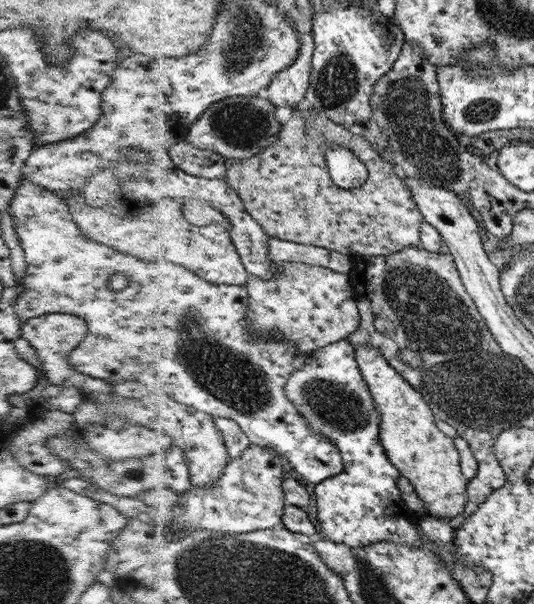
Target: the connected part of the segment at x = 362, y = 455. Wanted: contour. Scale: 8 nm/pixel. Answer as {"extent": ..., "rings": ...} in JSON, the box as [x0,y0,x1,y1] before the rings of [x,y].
{"extent":[288,339,422,548],"rings":[[[347,339],[319,349],[317,353],[315,360],[311,360],[307,366],[303,366],[303,370],[292,375],[288,383],[288,393],[300,412],[307,417],[312,428],[336,441],[346,460],[345,473],[317,484],[314,491],[318,518],[323,532],[327,535],[326,539],[356,548],[387,540],[421,548],[419,523],[422,516],[407,508],[403,501],[403,491],[400,488],[402,470],[391,461],[382,440],[382,411],[375,405],[373,389],[370,389],[370,382],[363,375],[356,357],[356,347]]]}

